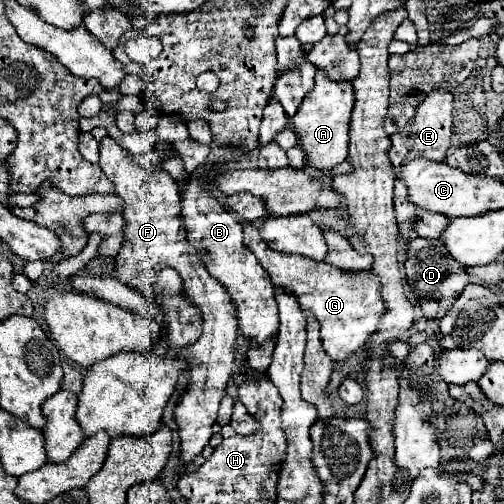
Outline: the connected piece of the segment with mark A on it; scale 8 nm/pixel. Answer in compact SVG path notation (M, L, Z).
M324 69L316 73L316 85L302 101L292 123L302 139L308 163L316 169L332 169L348 157L348 125L354 107L352 81L332 81Z

